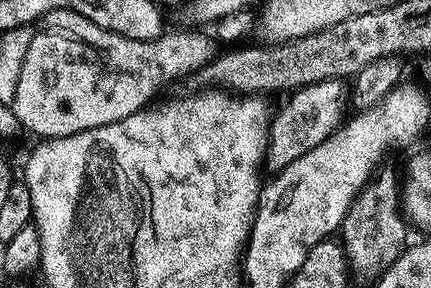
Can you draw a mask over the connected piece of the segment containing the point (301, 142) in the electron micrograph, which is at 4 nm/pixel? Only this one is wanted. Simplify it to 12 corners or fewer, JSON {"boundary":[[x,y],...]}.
{"boundary":[[331,81],[305,85],[271,118],[266,163],[285,169],[341,128]]}

